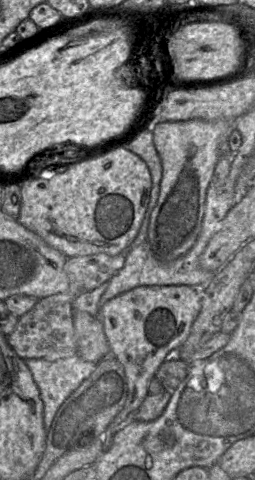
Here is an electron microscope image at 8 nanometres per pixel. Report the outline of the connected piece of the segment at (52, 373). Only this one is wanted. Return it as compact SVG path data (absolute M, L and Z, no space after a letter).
M78 355L55 361L24 361L39 389L44 428L48 431L60 406L92 374L97 363L86 361Z

